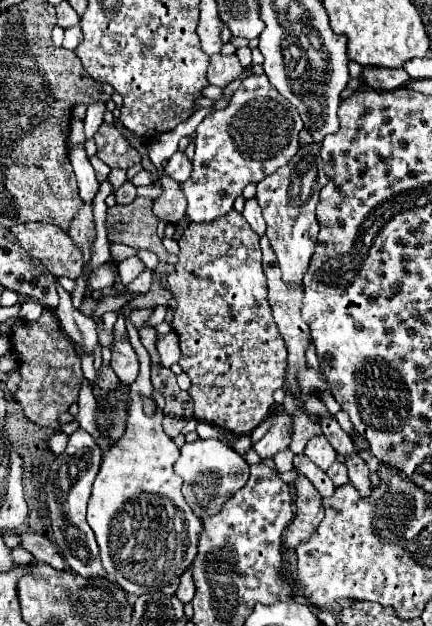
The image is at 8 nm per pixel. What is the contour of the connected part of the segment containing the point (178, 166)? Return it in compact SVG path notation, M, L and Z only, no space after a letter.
M177 150L177 152L169 158L169 162L167 162L167 166L165 166L165 172L167 172L175 182L185 182L185 180L189 178L189 174L191 174L191 160L187 158L185 152Z

